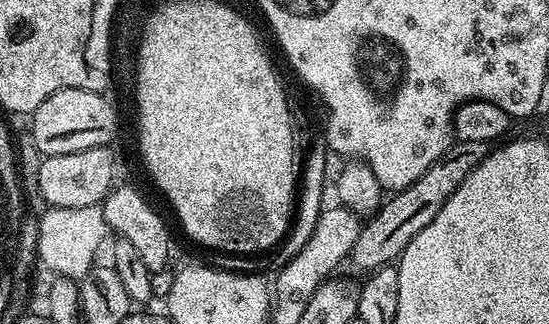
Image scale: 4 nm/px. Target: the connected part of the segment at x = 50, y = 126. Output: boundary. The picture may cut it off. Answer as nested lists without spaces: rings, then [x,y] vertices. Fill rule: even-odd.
[[[61,89],[37,106],[30,121],[30,140],[45,157],[64,155],[107,145],[116,128],[116,114],[106,96],[86,89]]]

